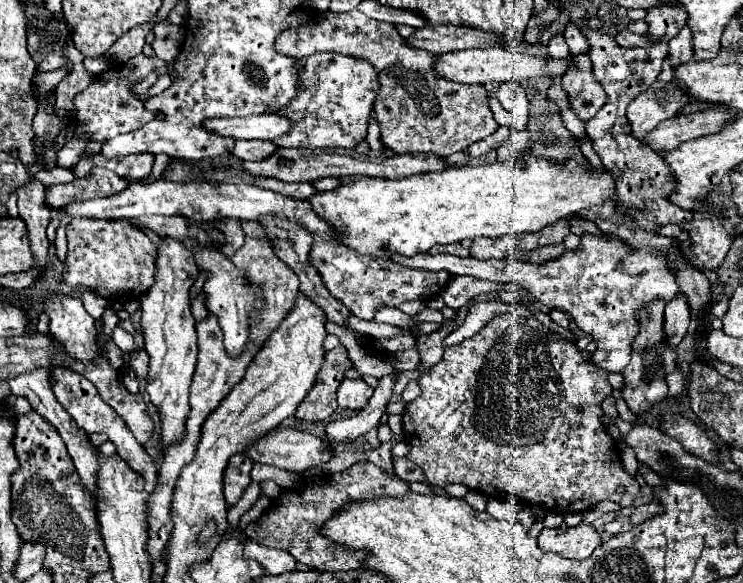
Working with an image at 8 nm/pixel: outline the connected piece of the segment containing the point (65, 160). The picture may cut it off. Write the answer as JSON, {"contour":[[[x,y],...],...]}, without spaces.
{"contour":[[[72,137],[72,139],[56,153],[56,163],[58,163],[58,167],[74,167],[74,165],[80,161],[84,149],[86,149],[86,143],[88,143],[86,137]]]}

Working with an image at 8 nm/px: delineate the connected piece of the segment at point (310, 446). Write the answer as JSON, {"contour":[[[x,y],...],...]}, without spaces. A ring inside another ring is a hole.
{"contour":[[[272,429],[266,437],[252,443],[252,447],[246,449],[246,453],[250,455],[252,461],[268,463],[268,465],[274,465],[274,467],[280,467],[286,471],[294,471],[298,475],[302,475],[308,469],[314,469],[322,463],[328,463],[334,457],[334,451],[326,441],[322,441],[316,435],[298,431],[298,429]]]}

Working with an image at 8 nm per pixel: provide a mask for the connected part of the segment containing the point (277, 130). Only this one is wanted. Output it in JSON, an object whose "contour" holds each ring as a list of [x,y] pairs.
{"contour":[[[280,113],[252,115],[252,117],[224,117],[224,119],[206,119],[204,127],[216,131],[224,137],[234,139],[264,139],[272,141],[278,135],[290,131],[292,119],[284,119]]]}

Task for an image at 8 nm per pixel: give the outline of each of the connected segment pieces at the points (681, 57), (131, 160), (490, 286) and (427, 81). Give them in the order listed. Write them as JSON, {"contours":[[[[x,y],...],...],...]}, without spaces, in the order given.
{"contours":[[[[684,25],[682,31],[676,37],[670,39],[668,47],[670,47],[668,57],[670,57],[672,67],[676,67],[680,63],[686,63],[688,59],[692,59],[692,33],[688,31],[688,25]]],[[[140,153],[140,155],[126,155],[126,157],[118,157],[112,161],[100,159],[100,155],[92,157],[92,163],[100,163],[106,165],[108,169],[112,169],[114,173],[118,173],[122,179],[126,181],[138,181],[144,179],[146,175],[150,175],[152,165],[154,165],[154,155],[152,153]]],[[[450,277],[442,297],[446,301],[448,307],[452,309],[460,309],[464,303],[468,303],[470,299],[474,299],[476,295],[482,293],[498,293],[498,291],[520,291],[518,285],[508,283],[508,285],[500,285],[500,283],[492,283],[492,281],[480,281],[480,279],[472,279],[472,277]]],[[[358,9],[348,13],[326,11],[314,25],[288,29],[276,39],[276,49],[292,57],[334,51],[368,59],[378,69],[380,77],[374,113],[380,123],[382,145],[394,153],[424,151],[450,157],[452,153],[492,135],[500,127],[488,107],[488,91],[484,85],[464,85],[440,79],[440,75],[436,75],[436,59],[440,53],[408,47],[394,23],[370,19]]]]}

